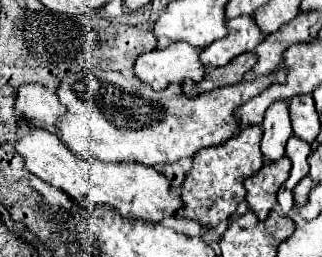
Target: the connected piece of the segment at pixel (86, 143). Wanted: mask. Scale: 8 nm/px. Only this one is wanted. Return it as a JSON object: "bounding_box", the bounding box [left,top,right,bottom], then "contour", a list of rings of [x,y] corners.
{"bounding_box":[57,66,285,166],"contour":[[[279,66],[275,72],[267,76],[257,76],[255,80],[241,80],[235,86],[223,86],[195,98],[183,94],[181,84],[171,84],[163,90],[153,90],[149,84],[141,82],[135,74],[121,74],[121,72],[107,72],[107,70],[93,70],[93,72],[79,72],[69,74],[61,80],[57,96],[63,106],[67,106],[67,114],[59,120],[59,134],[61,142],[73,150],[77,156],[99,158],[101,162],[141,162],[145,166],[159,166],[159,164],[173,164],[181,158],[189,158],[201,148],[221,146],[225,144],[239,128],[239,120],[235,118],[235,110],[263,92],[273,80],[285,76],[285,68]]]}

